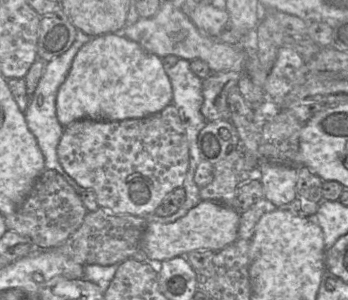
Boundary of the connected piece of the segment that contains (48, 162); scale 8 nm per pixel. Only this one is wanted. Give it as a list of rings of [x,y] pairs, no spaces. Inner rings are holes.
[[[77,30],[76,39],[70,48],[58,56],[46,63],[44,72],[38,82],[38,85],[30,96],[27,109],[24,113],[26,123],[29,130],[33,133],[38,143],[38,146],[43,154],[45,161],[45,169],[56,170],[60,173],[66,181],[75,189],[77,194],[81,194],[84,190],[62,167],[57,156],[57,146],[64,131],[64,126],[58,121],[56,115],[56,96],[60,85],[66,79],[70,68],[72,66],[73,59],[78,50],[87,42],[94,39],[96,36],[88,35],[81,30]]]

